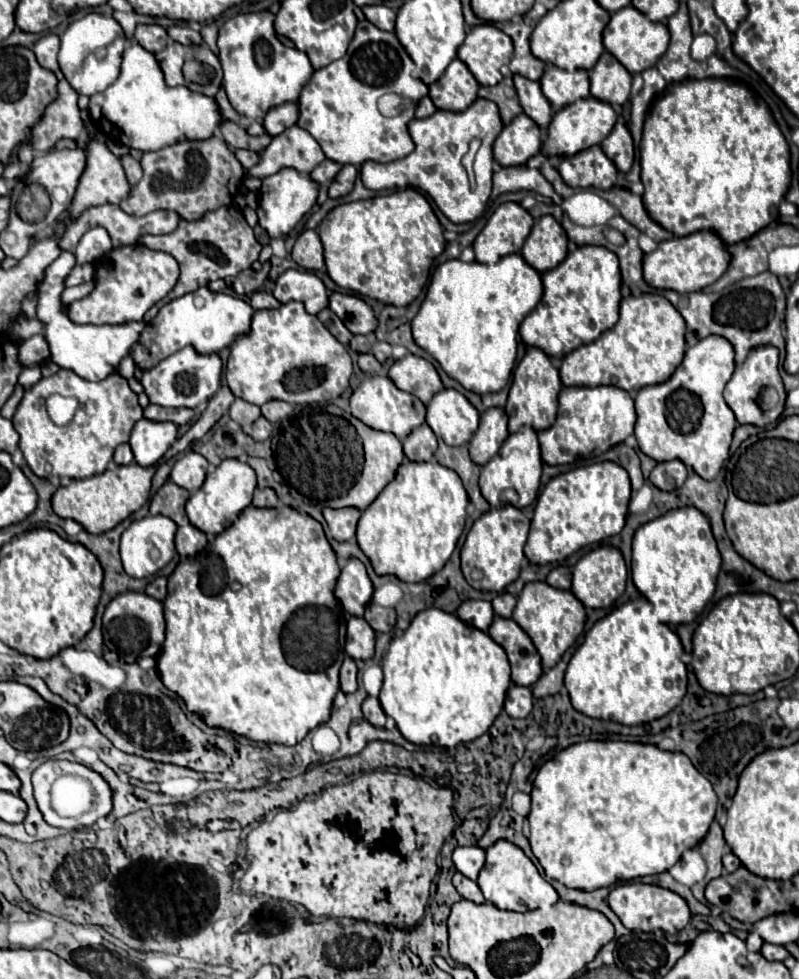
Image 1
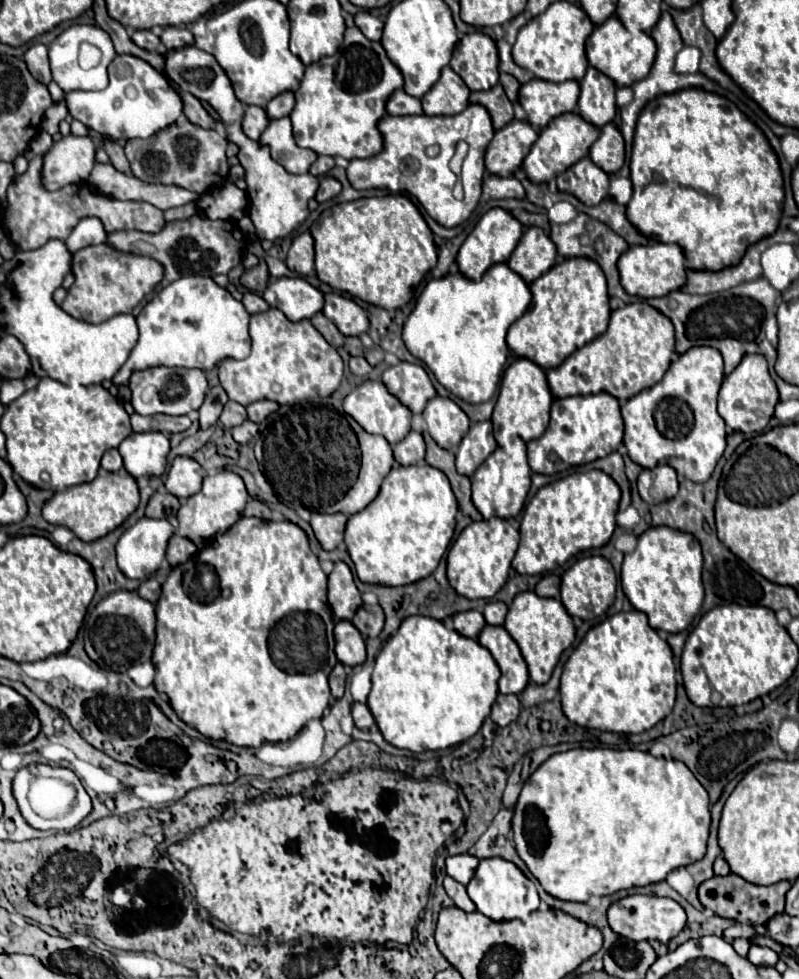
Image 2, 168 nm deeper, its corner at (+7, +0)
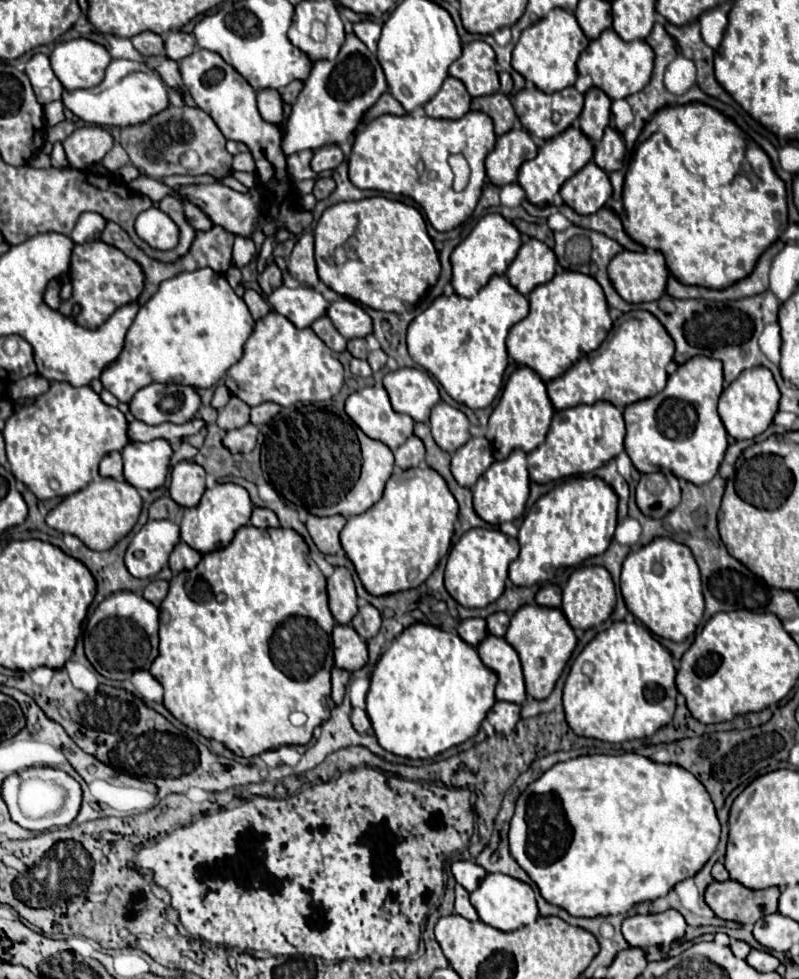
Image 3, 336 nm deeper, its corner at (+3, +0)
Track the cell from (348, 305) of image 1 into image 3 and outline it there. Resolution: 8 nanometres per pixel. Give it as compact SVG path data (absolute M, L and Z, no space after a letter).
M335 300L331 302L327 316L333 320L335 328L349 340L357 336L367 336L373 332L371 316L353 300Z

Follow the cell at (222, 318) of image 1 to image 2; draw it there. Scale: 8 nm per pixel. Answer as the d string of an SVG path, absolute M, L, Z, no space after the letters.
M183 276L169 286L165 286L153 300L149 300L137 316L139 340L131 350L131 356L123 364L123 368L113 376L115 386L127 386L129 378L135 370L145 370L153 366L169 366L169 368L199 368L203 372L211 370L225 358L247 358L251 350L249 338L249 312L245 306L235 300L225 288L217 286L209 276Z

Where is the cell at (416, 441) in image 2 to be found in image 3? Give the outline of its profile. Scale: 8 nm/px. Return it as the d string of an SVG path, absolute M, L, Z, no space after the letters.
M411 436L395 450L395 464L399 468L413 468L425 460L425 446L417 436Z

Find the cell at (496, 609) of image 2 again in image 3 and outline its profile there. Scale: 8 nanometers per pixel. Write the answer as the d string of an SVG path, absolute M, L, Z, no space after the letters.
M495 612L487 618L487 628L495 636L505 636L509 628L509 614L507 612Z

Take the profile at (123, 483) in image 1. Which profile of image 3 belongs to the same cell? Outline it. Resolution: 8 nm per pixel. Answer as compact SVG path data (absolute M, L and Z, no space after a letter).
M99 476L83 490L67 496L47 514L47 524L63 534L77 536L91 550L107 550L131 532L141 512L139 492L125 480Z

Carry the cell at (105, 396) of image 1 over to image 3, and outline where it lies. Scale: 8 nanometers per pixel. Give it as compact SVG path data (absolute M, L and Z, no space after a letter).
M51 382L49 390L27 408L15 410L3 428L11 474L37 498L69 496L99 476L99 462L113 450L129 444L129 422L123 412L109 406L91 388L73 388L67 382Z

